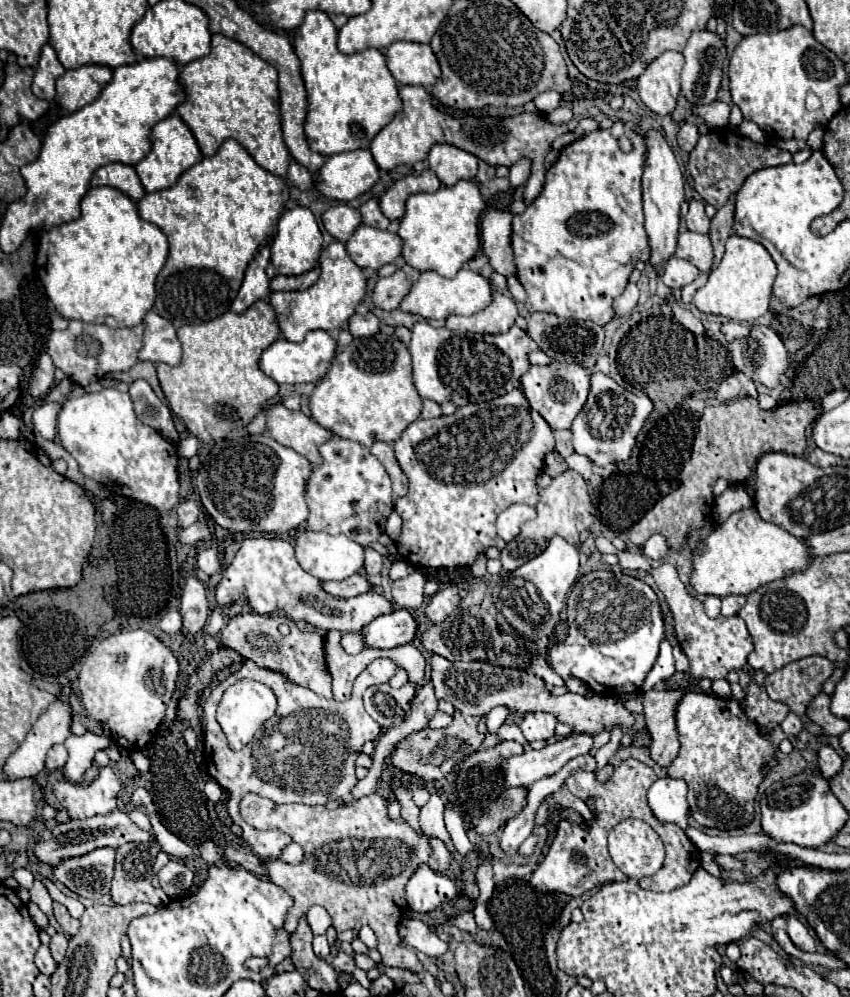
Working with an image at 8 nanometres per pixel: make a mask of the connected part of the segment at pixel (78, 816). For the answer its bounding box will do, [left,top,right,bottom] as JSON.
[53,766,121,820]

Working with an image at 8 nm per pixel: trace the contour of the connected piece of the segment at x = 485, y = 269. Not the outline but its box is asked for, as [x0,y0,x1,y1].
[467,252,493,278]

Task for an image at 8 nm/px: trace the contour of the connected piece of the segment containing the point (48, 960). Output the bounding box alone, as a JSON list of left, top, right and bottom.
[35,944,57,976]

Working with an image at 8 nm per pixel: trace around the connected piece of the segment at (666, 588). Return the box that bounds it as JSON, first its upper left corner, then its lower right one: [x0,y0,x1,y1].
[657,562,753,680]

